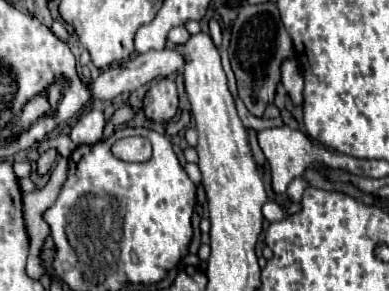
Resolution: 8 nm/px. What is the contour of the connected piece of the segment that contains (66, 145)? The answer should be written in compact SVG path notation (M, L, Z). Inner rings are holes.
M59 135L59 137L54 139L45 139L42 141L37 150L39 154L42 154L49 148L55 148L63 157L69 158L76 147L68 135Z

